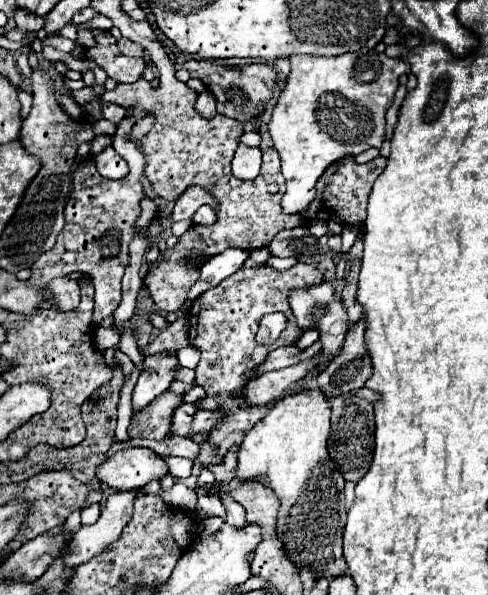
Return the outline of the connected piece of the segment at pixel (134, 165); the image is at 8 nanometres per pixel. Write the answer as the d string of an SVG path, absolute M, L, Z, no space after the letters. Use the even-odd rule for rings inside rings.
M123 117L123 121L117 125L117 131L113 135L113 145L117 149L117 153L121 157L125 157L127 165L129 165L129 173L123 179L111 181L105 179L103 175L99 175L99 171L95 169L95 163L85 159L83 163L79 163L79 167L73 173L73 191L71 191L71 199L67 201L65 207L65 227L55 243L53 249L49 249L47 253L43 253L33 265L31 265L31 277L25 281L27 285L45 285L55 277L63 277L63 275L71 275L71 273L89 273L95 279L95 309L93 309L93 325L97 327L103 319L111 317L115 307L121 301L121 277L125 273L127 267L127 247L131 243L131 239L139 233L139 229L135 227L135 221L141 215L141 199L145 197L141 179L143 179L143 171L145 171L145 153L141 151L141 143L137 139L131 139L131 129L135 125L133 117Z

